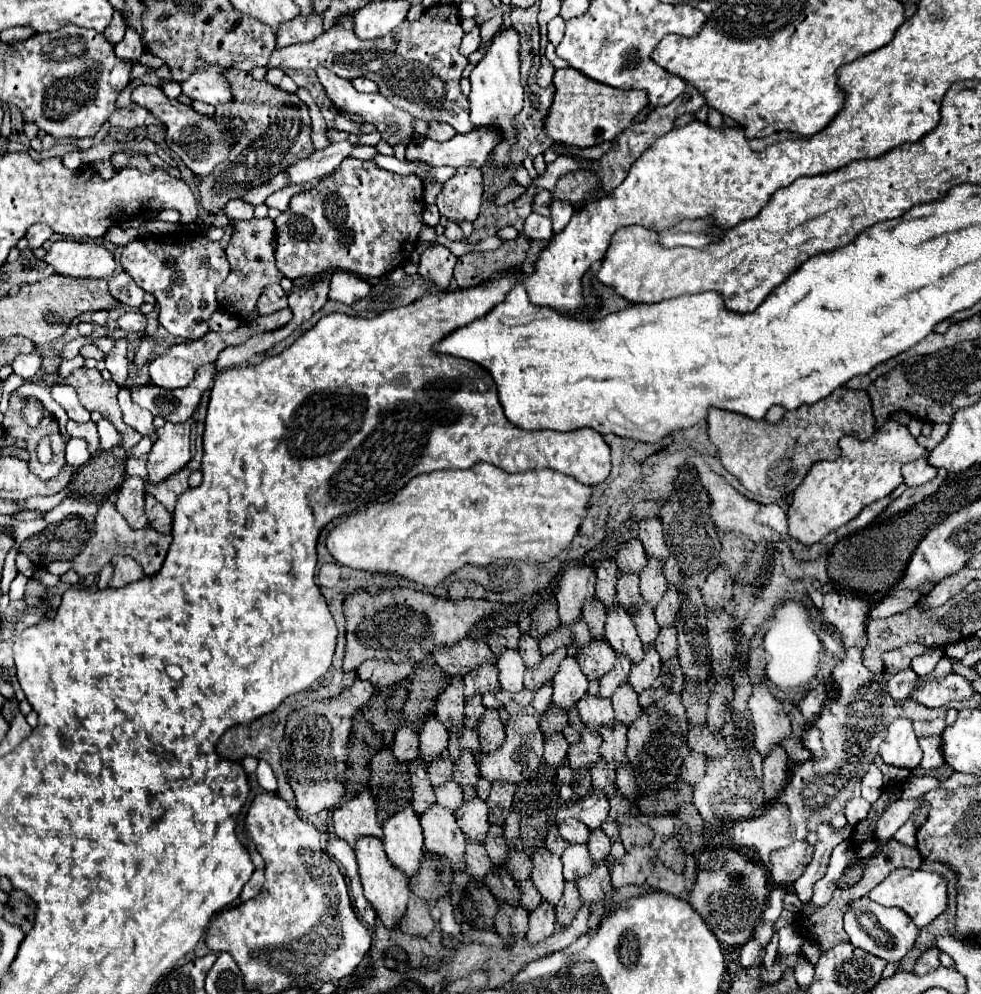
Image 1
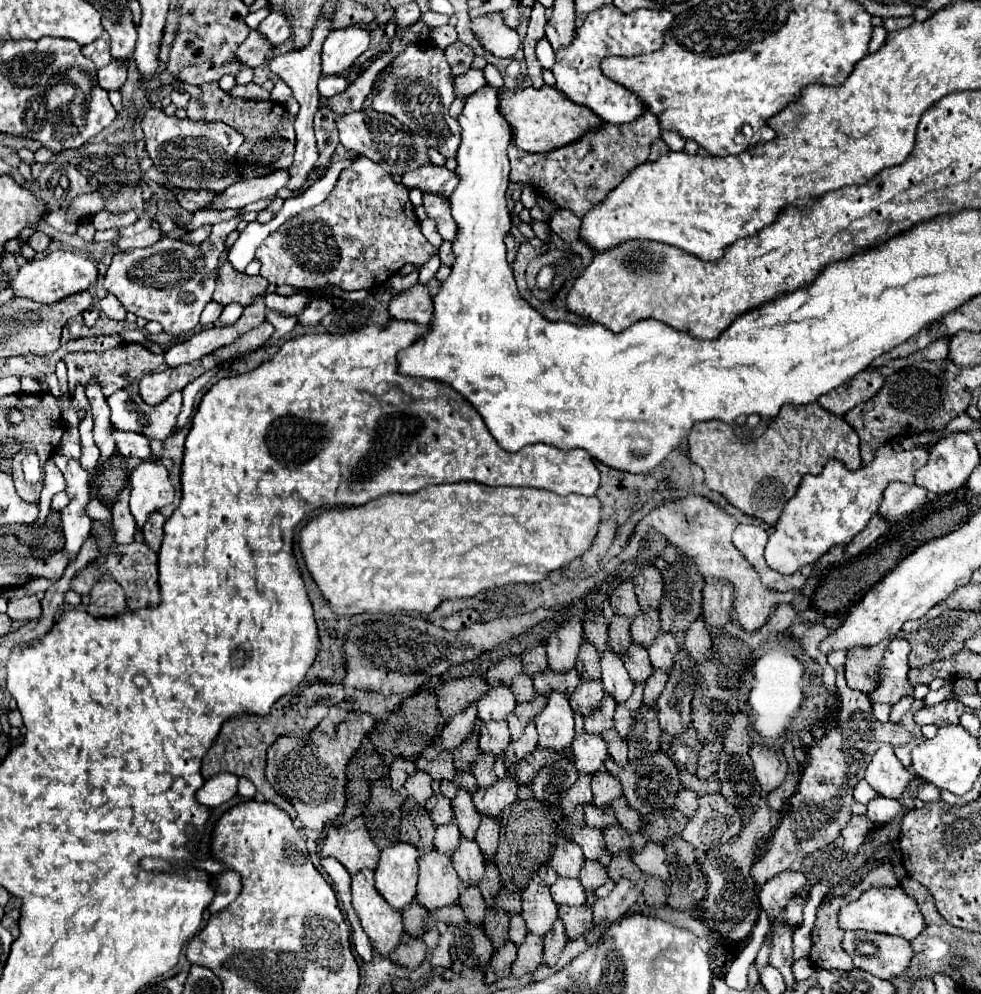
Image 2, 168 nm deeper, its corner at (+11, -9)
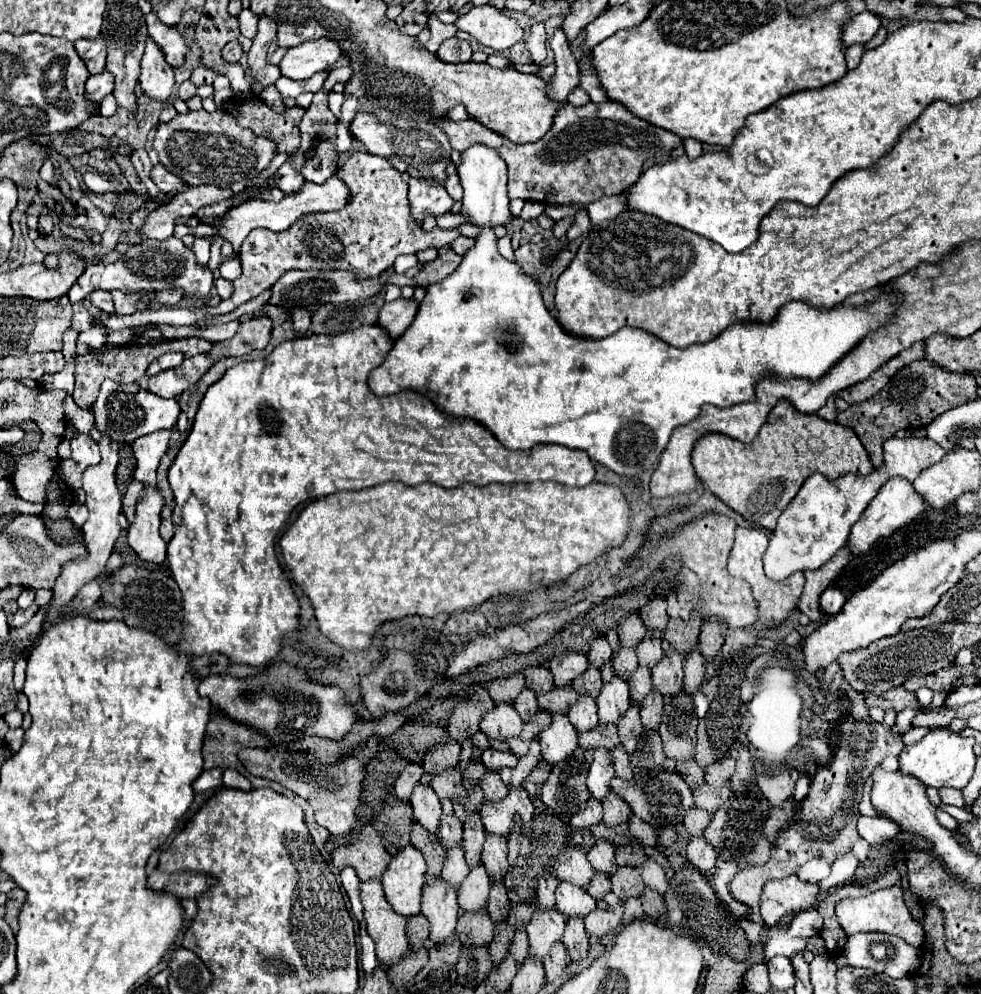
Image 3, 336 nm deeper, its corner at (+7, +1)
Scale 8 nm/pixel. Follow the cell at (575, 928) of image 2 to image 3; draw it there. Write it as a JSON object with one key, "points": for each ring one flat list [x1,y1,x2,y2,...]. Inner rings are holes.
{"points":[[572,916,566,922,566,930,564,930,562,942,568,948,570,958,574,962,580,962,580,960,586,958,588,946,590,946,590,938,588,938,588,932,586,932,586,926,584,926,584,918]]}

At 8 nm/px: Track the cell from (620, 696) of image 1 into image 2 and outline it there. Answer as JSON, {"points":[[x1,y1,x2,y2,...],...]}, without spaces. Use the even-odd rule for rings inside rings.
{"points":[[612,728,612,730,606,730,606,732,602,734,602,738,604,738,606,746,608,746,610,758,612,758,616,764,620,764,620,766,628,766,628,758,626,758,628,748,626,748,626,742,618,736,618,732,616,732,614,728]]}

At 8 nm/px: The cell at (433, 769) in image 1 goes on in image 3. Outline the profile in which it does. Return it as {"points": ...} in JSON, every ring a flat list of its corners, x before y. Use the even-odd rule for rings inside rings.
{"points":[[454,812,442,814,438,826,438,838,444,848,452,848,458,842,462,842,462,822,456,818]]}

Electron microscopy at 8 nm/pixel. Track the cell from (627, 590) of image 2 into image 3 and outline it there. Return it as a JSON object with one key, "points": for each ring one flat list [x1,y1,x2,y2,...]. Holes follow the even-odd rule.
{"points":[[638,612,626,614,618,624,618,636,620,636,622,644,636,646,638,640,644,638,644,634,646,634,646,626,642,624,642,618]]}

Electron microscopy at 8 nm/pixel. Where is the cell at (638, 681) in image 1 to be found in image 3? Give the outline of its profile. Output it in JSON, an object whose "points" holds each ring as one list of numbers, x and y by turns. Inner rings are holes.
{"points":[[632,702,628,712,618,722,618,736,620,736,620,742,626,746,628,754,632,754,634,748,636,748,636,742,638,742,638,736,640,736,640,728,642,728,640,706]]}

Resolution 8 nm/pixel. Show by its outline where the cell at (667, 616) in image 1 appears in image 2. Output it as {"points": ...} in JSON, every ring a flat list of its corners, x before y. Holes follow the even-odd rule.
{"points":[[658,634,656,642,648,648,650,654,650,664,656,670,662,670,666,674,672,672,672,662,674,662,674,654,678,652,678,644,674,640,672,634]]}

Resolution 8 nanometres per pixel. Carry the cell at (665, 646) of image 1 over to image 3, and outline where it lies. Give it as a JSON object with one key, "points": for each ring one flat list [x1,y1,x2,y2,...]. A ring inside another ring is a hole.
{"points":[[652,690,644,702,642,702,642,724,646,730,656,730,660,724,660,716,662,716,662,706,664,706,664,698,660,692]]}

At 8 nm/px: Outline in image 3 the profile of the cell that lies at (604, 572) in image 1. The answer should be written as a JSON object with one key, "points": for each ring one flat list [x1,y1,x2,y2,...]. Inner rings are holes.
{"points":[[600,634,600,636,592,642,592,646,590,646,588,660,590,660,592,664,596,664,598,668,602,668,602,666,604,666,604,662,608,662,608,660,610,660,610,656,612,656,610,644,608,644,606,636,604,636,604,634]]}

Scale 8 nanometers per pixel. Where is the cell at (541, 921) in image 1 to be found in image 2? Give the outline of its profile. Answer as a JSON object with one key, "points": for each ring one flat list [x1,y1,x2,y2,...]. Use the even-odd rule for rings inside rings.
{"points":[[528,934,526,942,518,948,518,958,512,964,512,976,522,978,524,974,532,974,542,962,542,940,538,936]]}

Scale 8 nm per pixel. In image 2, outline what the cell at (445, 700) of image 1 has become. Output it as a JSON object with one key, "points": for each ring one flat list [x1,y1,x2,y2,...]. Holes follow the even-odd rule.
{"points":[[432,744,422,752,420,758,416,758,416,768,430,774,432,780,436,780,436,782,442,782,442,780,454,782,452,754,448,754,444,750,438,750]]}

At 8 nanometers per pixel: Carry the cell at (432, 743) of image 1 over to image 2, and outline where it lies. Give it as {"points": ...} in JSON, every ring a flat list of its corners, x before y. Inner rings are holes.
{"points":[[416,770,404,788,406,788,408,798,418,802,418,806,424,806,426,800,432,796,432,778,424,774,422,770]]}

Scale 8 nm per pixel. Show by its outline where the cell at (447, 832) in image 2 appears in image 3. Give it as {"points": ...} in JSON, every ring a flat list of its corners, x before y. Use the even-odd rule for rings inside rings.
{"points":[[456,844,456,848,446,850,446,862,442,866,442,878,448,880,454,888,460,886,460,880,464,880,464,874,468,874,468,862,464,858,462,844]]}

